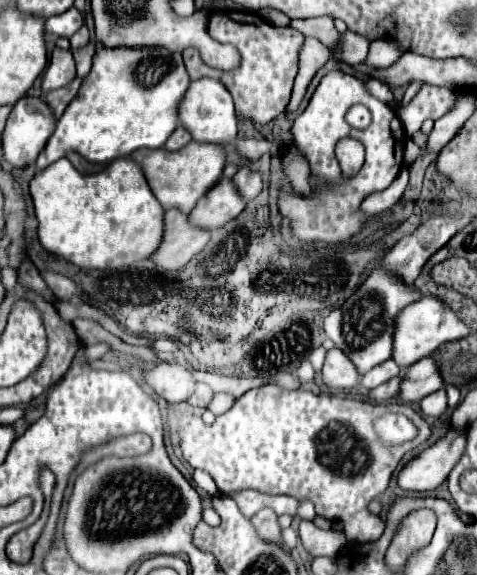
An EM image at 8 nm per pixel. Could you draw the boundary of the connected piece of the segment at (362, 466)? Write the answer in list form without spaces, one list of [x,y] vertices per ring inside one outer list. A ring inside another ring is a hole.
[[[264,385],[244,393],[230,411],[216,417],[214,425],[206,425],[200,417],[194,415],[184,417],[182,453],[194,469],[202,469],[214,477],[222,495],[232,495],[242,489],[254,489],[266,495],[290,495],[298,501],[308,499],[314,503],[318,515],[330,521],[338,519],[344,523],[348,541],[368,543],[380,539],[386,527],[378,515],[372,515],[368,511],[368,503],[388,487],[388,481],[404,453],[420,447],[430,437],[430,433],[432,429],[428,421],[408,405],[372,405],[356,399],[314,395],[306,389],[286,391],[276,385]],[[382,413],[402,413],[410,417],[410,421],[418,425],[418,437],[414,437],[414,441],[406,441],[406,445],[382,445],[378,441],[378,435],[374,433],[374,417],[380,417]]]

